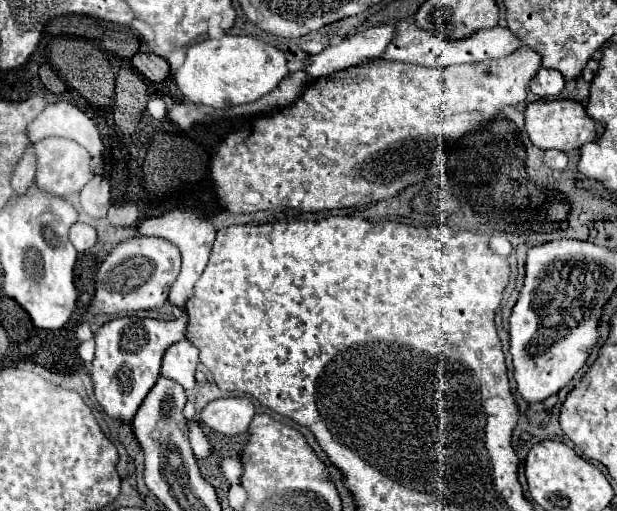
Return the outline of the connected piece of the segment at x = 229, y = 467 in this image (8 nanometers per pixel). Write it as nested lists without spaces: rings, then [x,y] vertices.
[[[227,458],[227,460],[223,460],[223,462],[221,462],[221,468],[223,468],[225,478],[227,478],[231,484],[239,482],[241,476],[243,476],[243,466],[241,466],[241,460],[237,460],[237,458]]]

